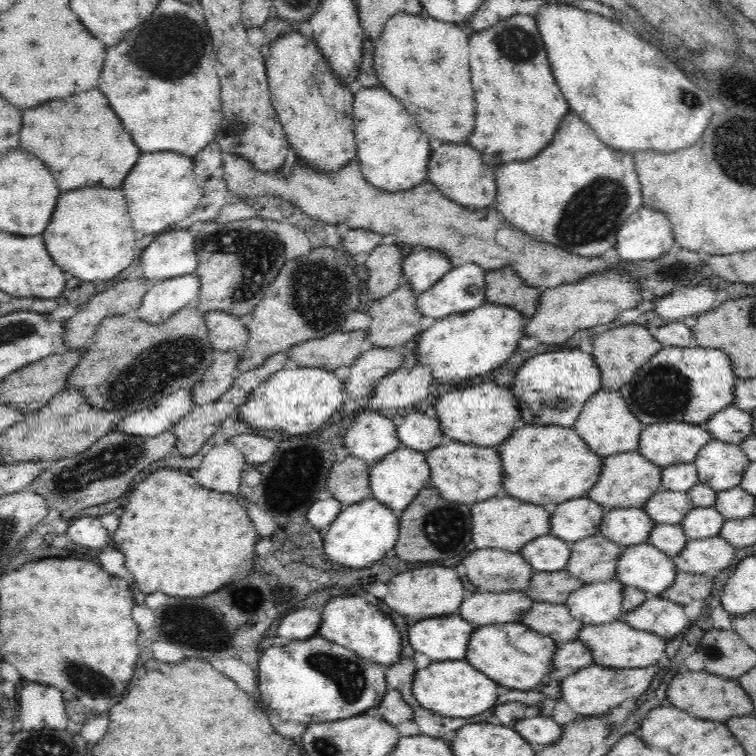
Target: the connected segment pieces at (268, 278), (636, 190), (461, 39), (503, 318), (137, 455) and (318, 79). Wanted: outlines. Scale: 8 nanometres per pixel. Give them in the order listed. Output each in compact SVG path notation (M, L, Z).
M249 218L227 222L226 224L216 223L216 220L208 222L194 238L196 253L199 257L199 266L196 276L200 277L200 295L198 295L198 311L203 315L215 310L221 310L233 314L238 318L252 313L262 297L265 290L276 280L276 276L282 270L282 266L287 262L284 243L276 233L268 230L265 220Z
M576 113L566 114L564 122L560 124L560 130L556 132L554 140L552 140L552 144L548 144L536 158L530 158L528 162L510 162L510 164L498 166L498 170L496 170L496 174L493 174L493 178L494 183L498 186L493 207L503 216L507 225L524 232L528 238L536 239L539 242L554 244L560 248L566 249L568 253L585 258L599 258L606 250L615 248L618 228L626 222L626 218L643 207L642 189L637 172L635 171L633 153L616 150L606 146L604 142L598 138L594 129Z
M399 12L385 24L375 43L374 68L380 84L416 118L432 142L468 142L474 130L474 92L468 64L468 34L458 23L438 22L424 14Z
M486 301L475 309L438 319L433 326L422 331L416 346L417 362L430 368L432 377L440 384L446 382L464 382L464 380L468 380L472 376L486 374L486 372L498 368L498 364L504 364L514 354L514 350L518 350L518 342L520 342L520 338L525 336L524 328L526 322L527 320L520 311L511 306Z
M114 430L88 447L88 450L48 462L46 469L42 470L29 489L44 496L44 500L48 501L48 510L56 508L63 519L72 519L76 516L76 510L120 498L138 473L170 454L176 442L176 434L172 430L163 431L155 437L141 437Z
M294 26L291 31L282 33L269 44L268 60L266 62L267 81L269 84L271 103L277 112L279 121L284 124L284 132L290 140L296 155L310 165L312 169L322 169L328 173L336 172L357 157L357 144L353 129L354 89L344 83L336 72L332 71L330 63L320 53L320 47L312 38L306 38Z

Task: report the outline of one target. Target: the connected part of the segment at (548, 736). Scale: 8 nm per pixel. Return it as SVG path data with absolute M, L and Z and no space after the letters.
M542 714L518 719L511 727L520 737L526 739L536 752L540 752L546 746L556 744L564 734L560 724L556 723L552 717Z

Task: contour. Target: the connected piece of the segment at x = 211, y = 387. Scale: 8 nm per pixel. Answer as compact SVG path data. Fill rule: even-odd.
M241 350L215 351L214 362L194 386L194 404L204 406L220 399L231 388L238 373Z

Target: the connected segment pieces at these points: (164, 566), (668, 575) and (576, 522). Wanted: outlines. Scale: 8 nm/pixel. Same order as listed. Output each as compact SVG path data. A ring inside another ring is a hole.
M162 467L141 480L132 490L126 512L120 516L120 526L114 532L122 550L128 550L122 552L126 556L126 568L132 572L140 590L146 590L146 594L160 590L168 596L182 598L204 596L252 572L254 560L250 558L254 558L252 546L258 534L246 514L246 508L240 506L233 495L206 490L189 472L179 468Z
M646 542L623 548L616 579L624 585L659 596L673 583L676 573L672 557Z
M584 498L556 505L550 519L549 534L569 543L596 535L606 509L598 502Z

